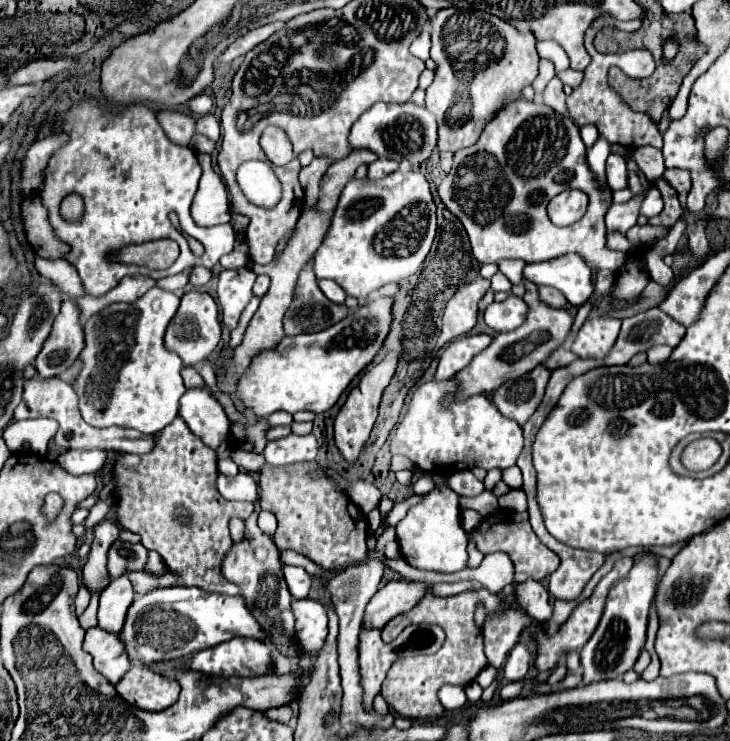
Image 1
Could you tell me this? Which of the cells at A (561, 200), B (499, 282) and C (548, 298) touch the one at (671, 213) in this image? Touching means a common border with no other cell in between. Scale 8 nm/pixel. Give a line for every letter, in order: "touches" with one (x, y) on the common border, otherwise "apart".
A: apart
B: apart
C: apart

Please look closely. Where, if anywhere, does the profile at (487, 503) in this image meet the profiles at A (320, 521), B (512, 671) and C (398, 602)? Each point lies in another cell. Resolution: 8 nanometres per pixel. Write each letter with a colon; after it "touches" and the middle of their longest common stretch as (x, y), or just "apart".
A: apart
B: apart
C: apart

